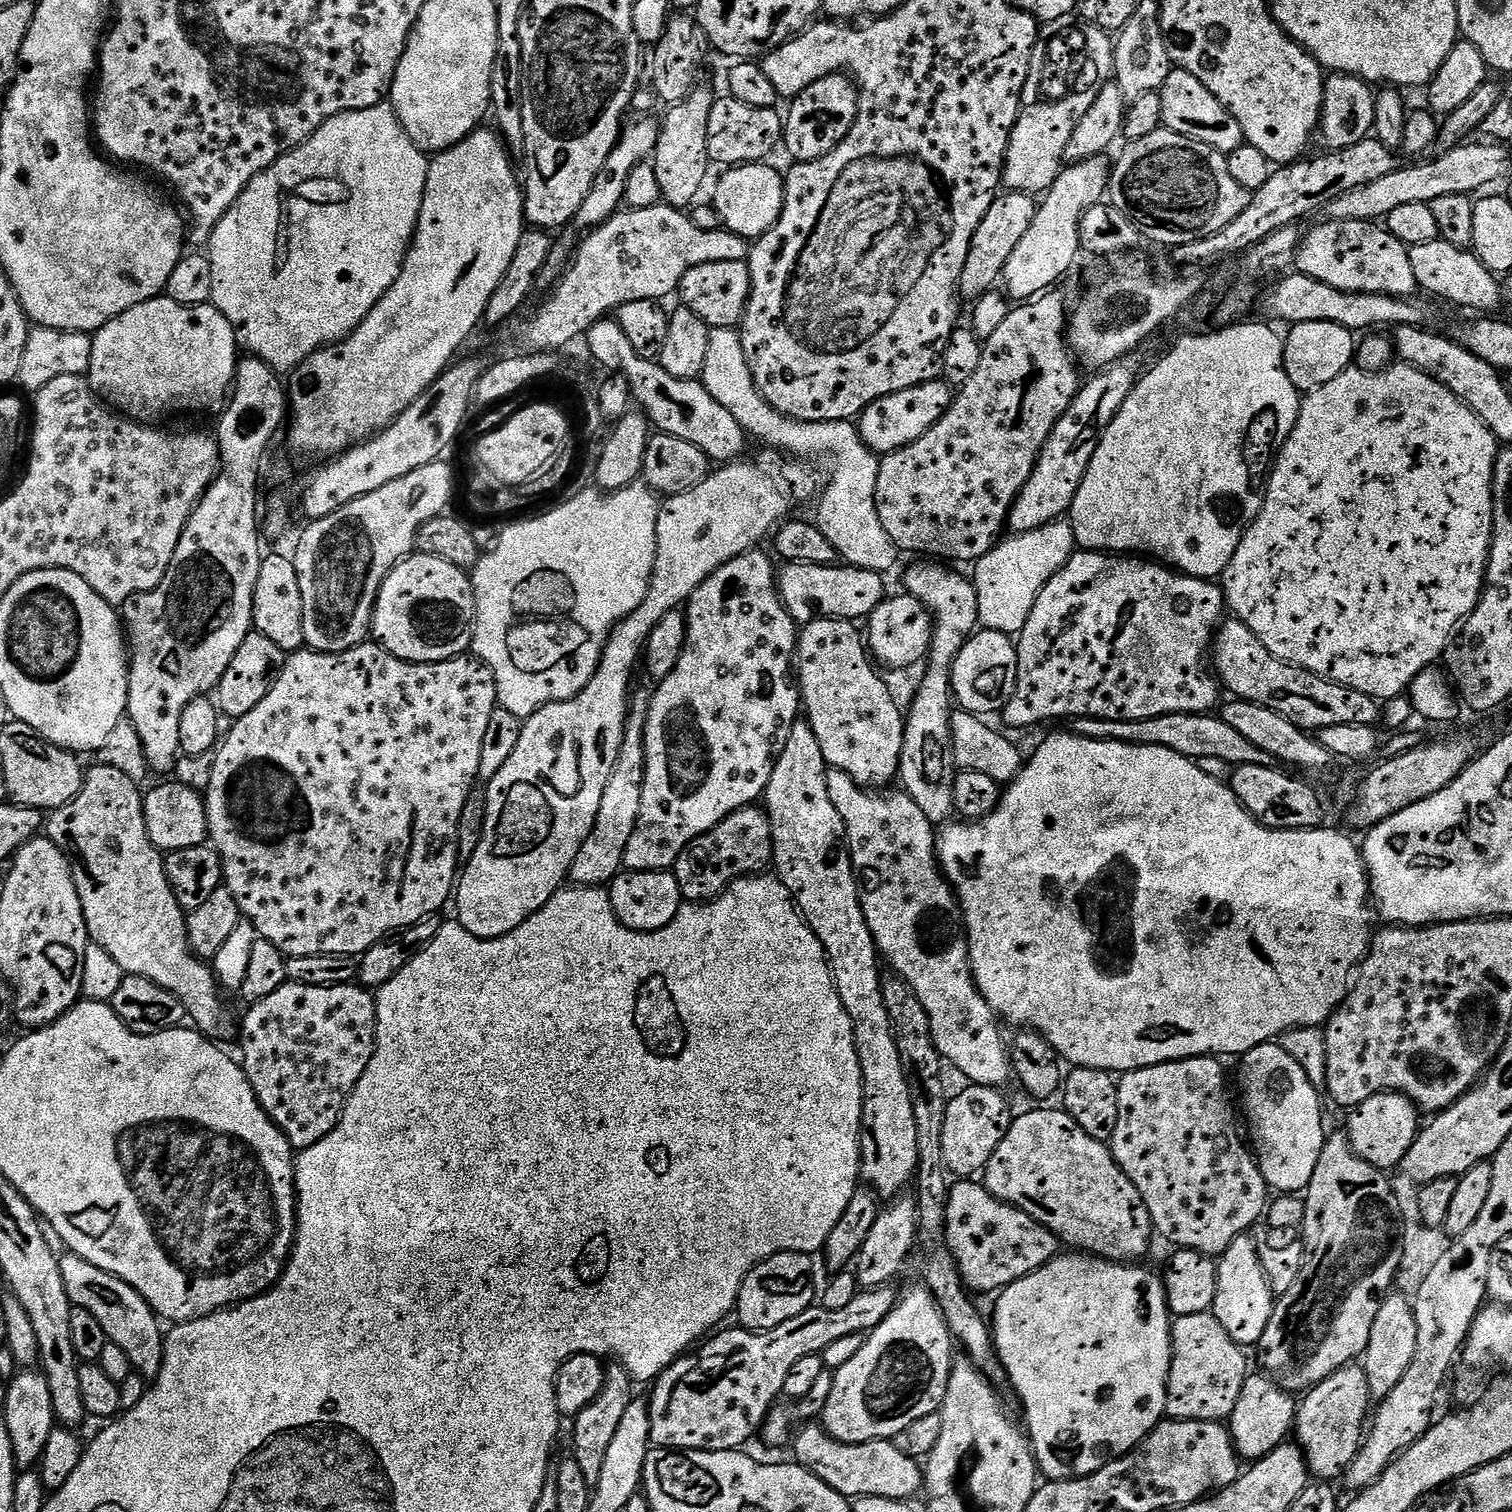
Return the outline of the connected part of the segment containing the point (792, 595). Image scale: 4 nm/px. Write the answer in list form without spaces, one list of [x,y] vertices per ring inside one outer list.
[[[843,562],[834,564],[785,563],[783,567],[778,572],[780,600],[800,626],[819,619],[864,622],[886,599],[885,577],[874,570],[854,568]]]

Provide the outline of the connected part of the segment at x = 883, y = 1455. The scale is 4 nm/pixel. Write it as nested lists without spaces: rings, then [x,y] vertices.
[[[808,1422],[797,1431],[791,1445],[795,1463],[814,1474],[826,1486],[846,1498],[877,1496],[891,1500],[911,1501],[916,1491],[924,1488],[924,1469],[921,1461],[898,1450],[892,1440],[871,1440],[861,1444],[847,1444],[836,1440],[825,1430],[823,1423]]]

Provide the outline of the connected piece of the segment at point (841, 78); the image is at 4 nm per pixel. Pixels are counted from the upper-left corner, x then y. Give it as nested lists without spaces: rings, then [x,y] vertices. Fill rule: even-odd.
[[[837,74],[827,76],[802,90],[792,101],[792,104],[784,116],[784,135],[782,137],[783,147],[788,147],[788,152],[793,157],[793,161],[805,164],[811,160],[822,158],[830,154],[857,127],[860,114],[860,89],[856,87],[851,76],[847,74]]]

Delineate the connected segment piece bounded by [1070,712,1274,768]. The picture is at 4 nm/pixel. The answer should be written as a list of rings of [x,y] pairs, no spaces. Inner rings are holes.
[[[1183,712],[1182,714],[1162,714],[1158,718],[1145,720],[1099,720],[1089,716],[1073,719],[1071,731],[1082,738],[1091,740],[1117,740],[1123,744],[1145,744],[1146,746],[1162,746],[1166,750],[1174,750],[1188,760],[1199,761],[1202,758],[1222,758],[1222,762],[1233,766],[1253,764],[1254,766],[1273,767],[1274,761],[1266,750],[1258,750],[1254,742],[1250,742],[1234,726],[1216,714]]]

